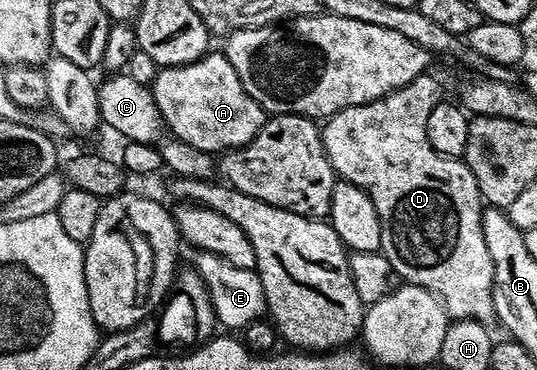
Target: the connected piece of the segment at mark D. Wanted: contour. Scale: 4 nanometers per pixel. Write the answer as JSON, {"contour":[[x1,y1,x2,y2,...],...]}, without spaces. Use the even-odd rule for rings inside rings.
{"contour":[[433,74,420,76,383,98,344,108,328,117,321,128,321,141,334,173,359,186,375,202,381,223,380,252,398,277,437,296,453,320,478,320,489,326,497,311,493,301,493,263,481,225,481,191,464,159,439,154,427,142,427,118,442,100,441,84]]}

